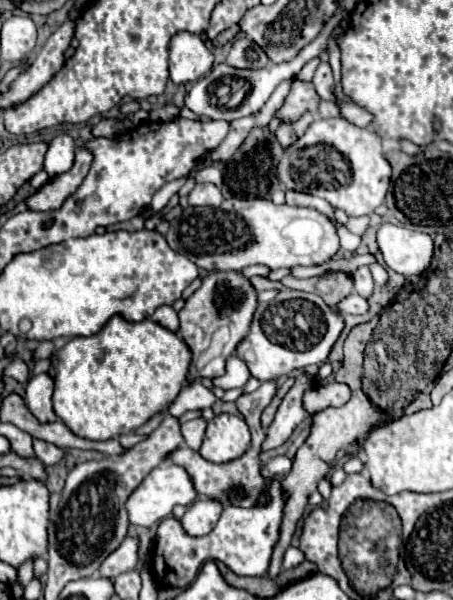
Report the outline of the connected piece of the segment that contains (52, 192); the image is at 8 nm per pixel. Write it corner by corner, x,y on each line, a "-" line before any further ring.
88,149
78,151
78,159
74,167
54,179
50,179
42,189
38,189
32,197
26,199
28,207
34,211
46,211
46,209
58,209
66,197
70,197
78,185
84,181
90,165
92,165
92,153

